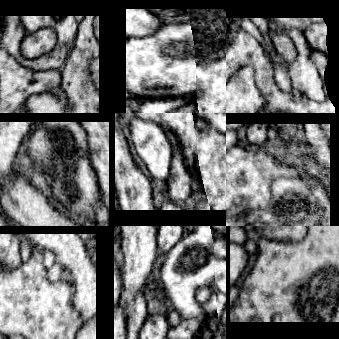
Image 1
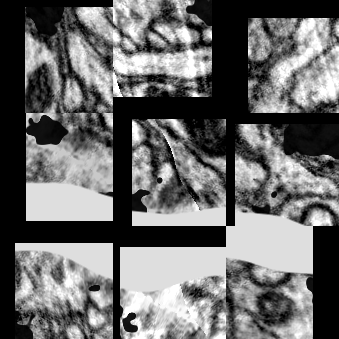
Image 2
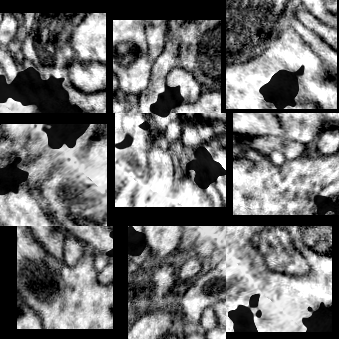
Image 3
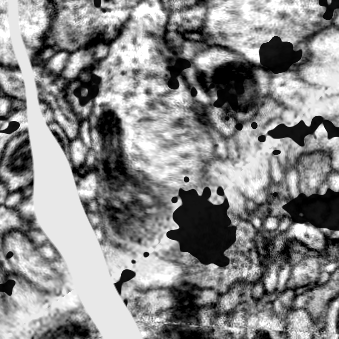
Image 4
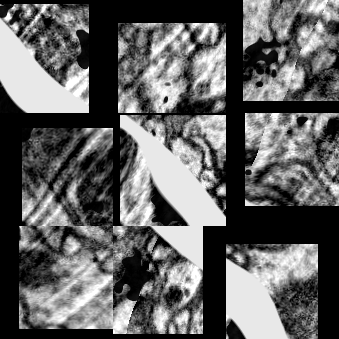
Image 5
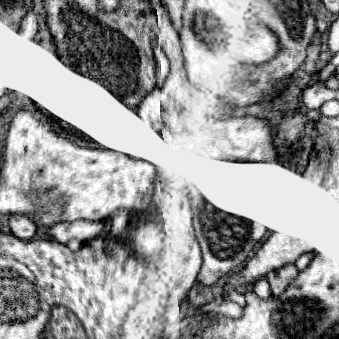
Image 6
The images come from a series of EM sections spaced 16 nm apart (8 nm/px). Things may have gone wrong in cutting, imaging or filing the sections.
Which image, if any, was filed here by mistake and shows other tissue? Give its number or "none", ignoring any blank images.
4

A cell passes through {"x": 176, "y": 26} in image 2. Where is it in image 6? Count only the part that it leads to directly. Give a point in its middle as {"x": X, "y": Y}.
{"x": 279, "y": 280}

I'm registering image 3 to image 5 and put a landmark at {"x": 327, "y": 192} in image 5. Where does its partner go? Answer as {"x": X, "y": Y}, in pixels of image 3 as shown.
{"x": 301, "y": 260}

